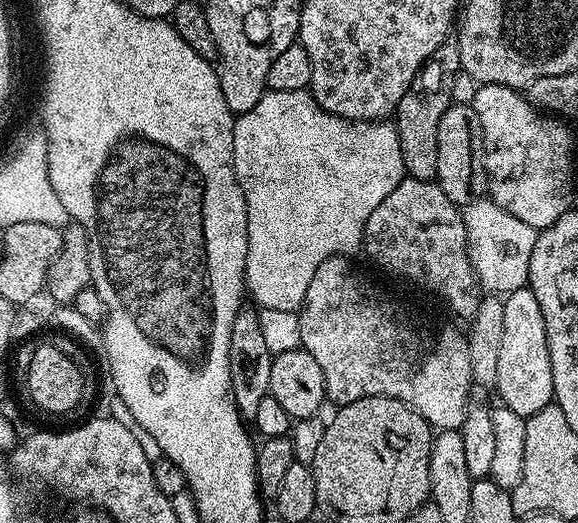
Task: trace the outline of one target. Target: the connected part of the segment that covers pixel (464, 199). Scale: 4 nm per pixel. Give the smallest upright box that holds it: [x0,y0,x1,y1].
[436,103,487,206]

